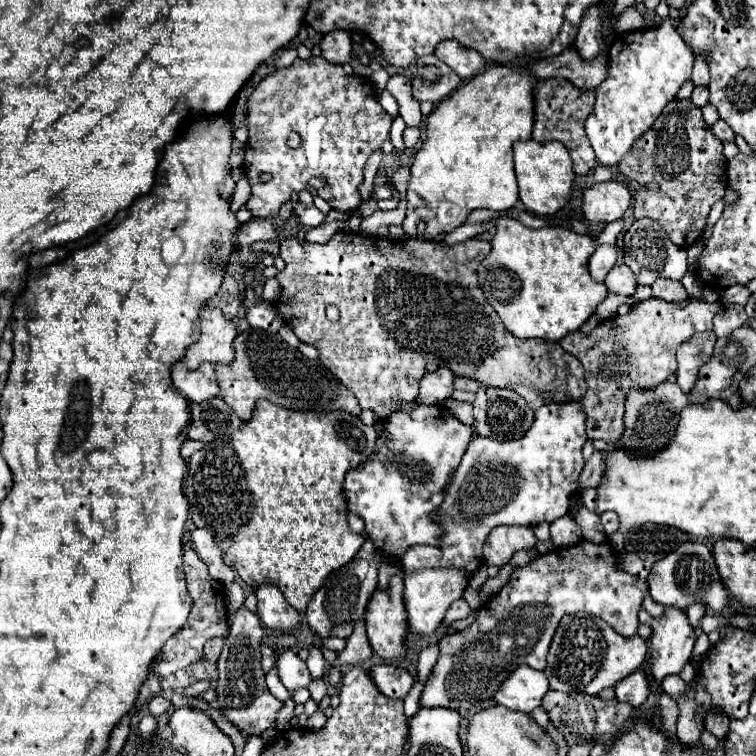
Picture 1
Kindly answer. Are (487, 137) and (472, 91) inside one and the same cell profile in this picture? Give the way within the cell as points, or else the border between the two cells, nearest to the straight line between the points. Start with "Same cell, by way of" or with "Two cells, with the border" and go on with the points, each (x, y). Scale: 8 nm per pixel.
Same cell, by way of (482, 114)

